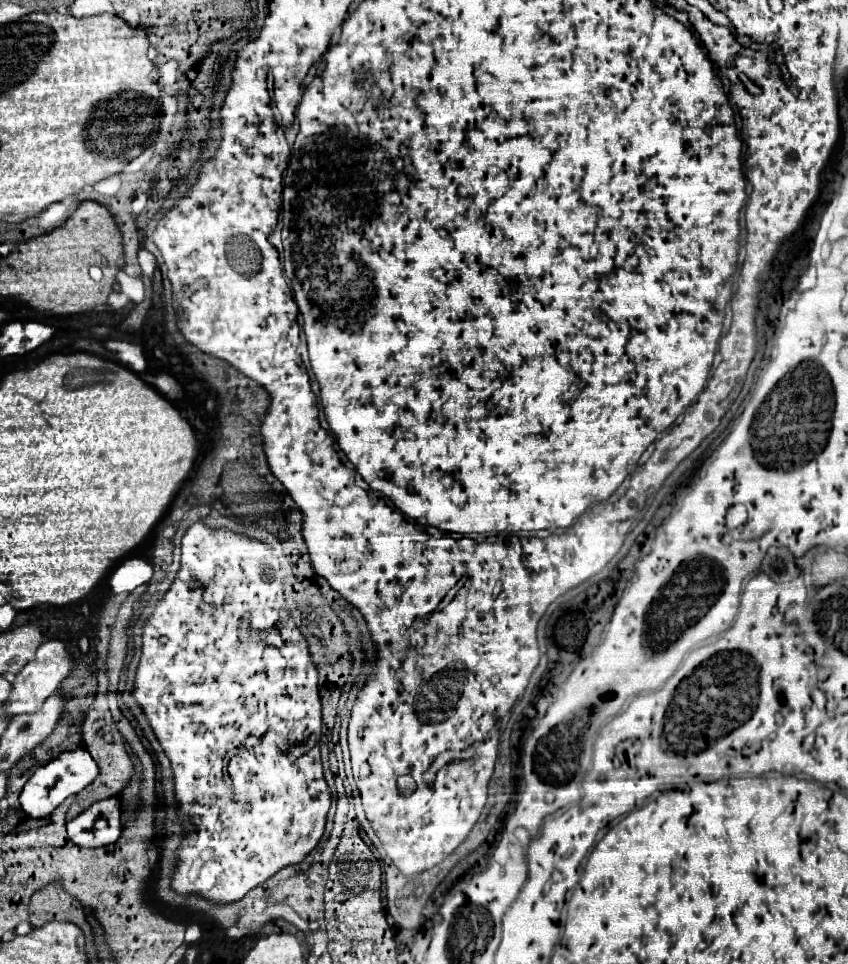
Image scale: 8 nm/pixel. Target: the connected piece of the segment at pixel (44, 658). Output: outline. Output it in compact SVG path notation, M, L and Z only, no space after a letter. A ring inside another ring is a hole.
M48 640L48 642L44 642L44 644L36 650L34 660L28 662L28 664L12 678L12 682L10 682L10 684L12 684L12 692L10 692L10 696L8 696L6 702L4 702L4 714L6 714L8 718L14 718L14 716L18 716L18 714L32 714L32 712L36 712L36 710L44 704L44 700L46 700L48 696L52 696L52 692L58 690L60 682L68 676L70 670L72 670L72 656L68 654L64 642L60 642L60 640Z

